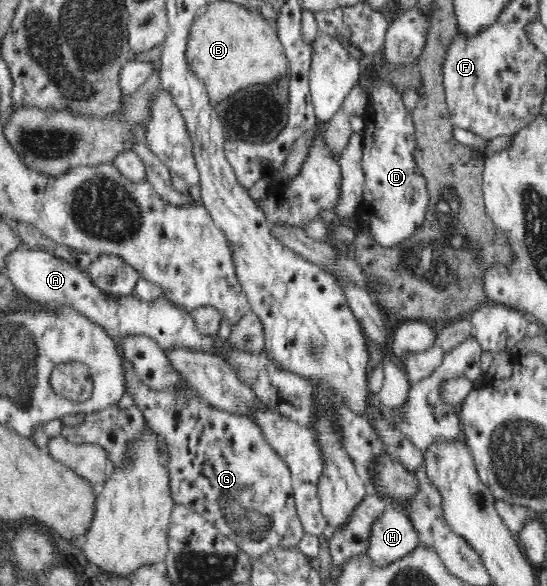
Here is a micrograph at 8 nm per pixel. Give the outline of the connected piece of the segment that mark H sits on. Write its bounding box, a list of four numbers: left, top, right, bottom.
[366,507,419,567]

